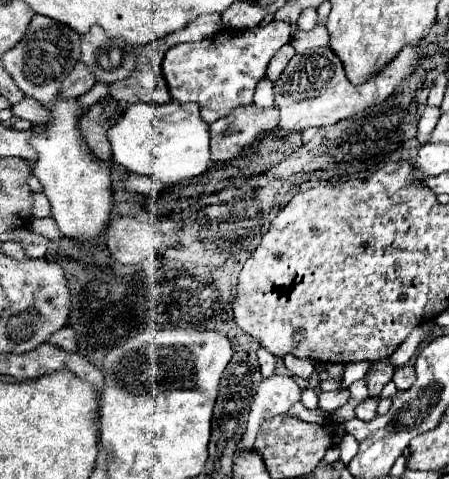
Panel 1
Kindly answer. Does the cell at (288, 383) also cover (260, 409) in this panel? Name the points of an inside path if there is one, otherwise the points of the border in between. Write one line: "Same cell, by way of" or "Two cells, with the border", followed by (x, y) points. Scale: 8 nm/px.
Same cell, by way of (266, 394)

